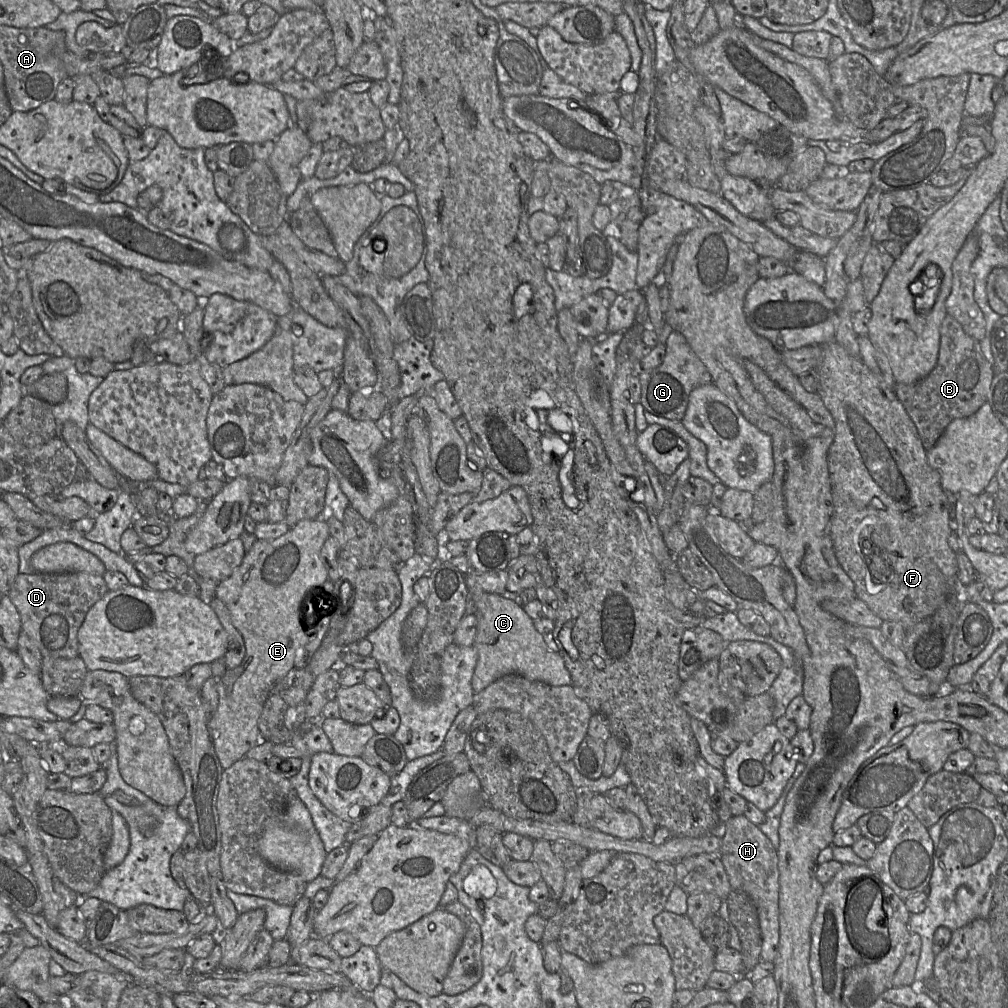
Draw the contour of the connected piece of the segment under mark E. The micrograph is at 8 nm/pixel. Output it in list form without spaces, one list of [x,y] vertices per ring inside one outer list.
[[[302,520],[279,538],[257,540],[245,554],[240,566],[228,578],[217,583],[216,598],[228,608],[232,624],[242,635],[245,645],[245,657],[242,663],[234,669],[227,670],[217,679],[219,703],[208,720],[213,747],[223,769],[245,758],[251,748],[266,741],[261,737],[258,720],[271,689],[290,670],[306,667],[322,644],[324,638],[312,636],[311,624],[314,620],[307,612],[305,615],[304,608],[306,610],[310,594],[319,589],[316,586],[324,586],[328,579],[328,571],[321,559],[321,548],[329,537],[329,527],[325,520]]]

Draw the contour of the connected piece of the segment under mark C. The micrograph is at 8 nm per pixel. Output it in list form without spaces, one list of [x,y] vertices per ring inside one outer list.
[[[482,592],[471,594],[475,603],[477,633],[474,646],[478,652],[478,662],[471,684],[474,693],[506,674],[519,674],[529,680],[541,681],[551,686],[569,686],[571,675],[563,658],[545,643],[523,606],[497,593]]]

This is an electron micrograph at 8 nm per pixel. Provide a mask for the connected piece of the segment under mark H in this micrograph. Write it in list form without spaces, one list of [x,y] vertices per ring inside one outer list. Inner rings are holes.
[[[732,815],[724,822],[719,858],[732,890],[745,892],[754,902],[762,937],[761,960],[774,962],[779,943],[778,854],[771,840],[745,815]]]

